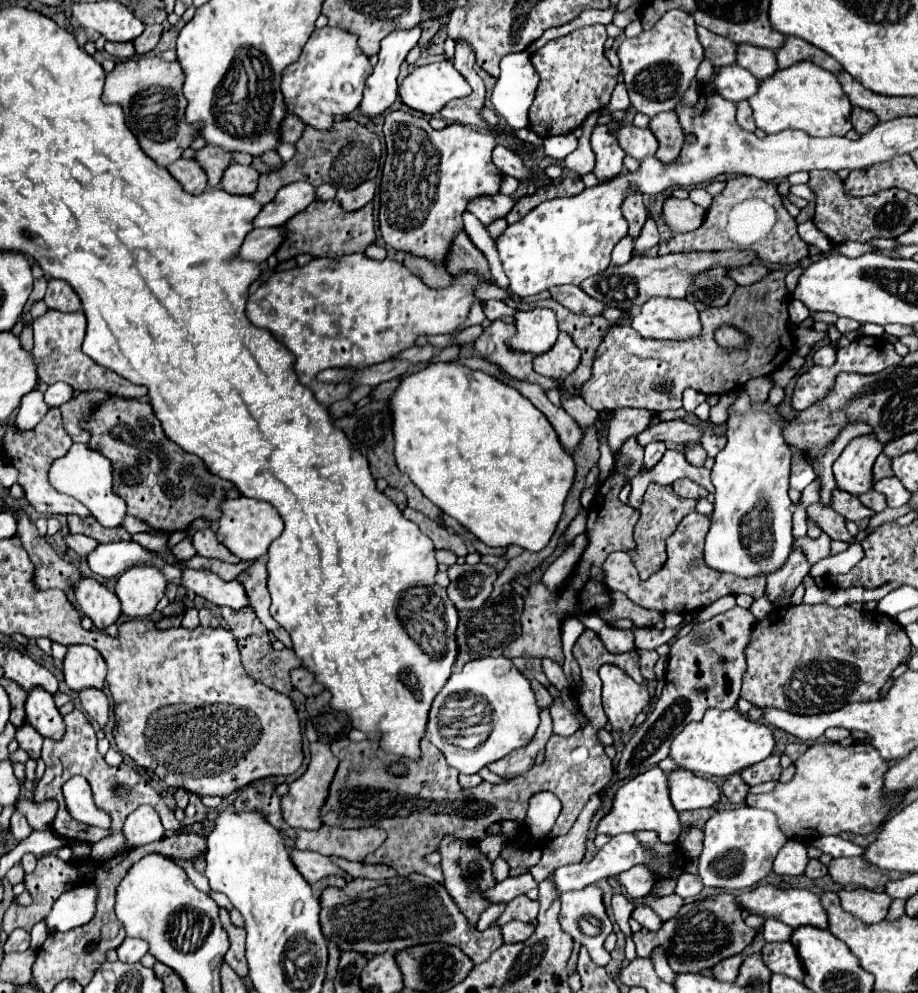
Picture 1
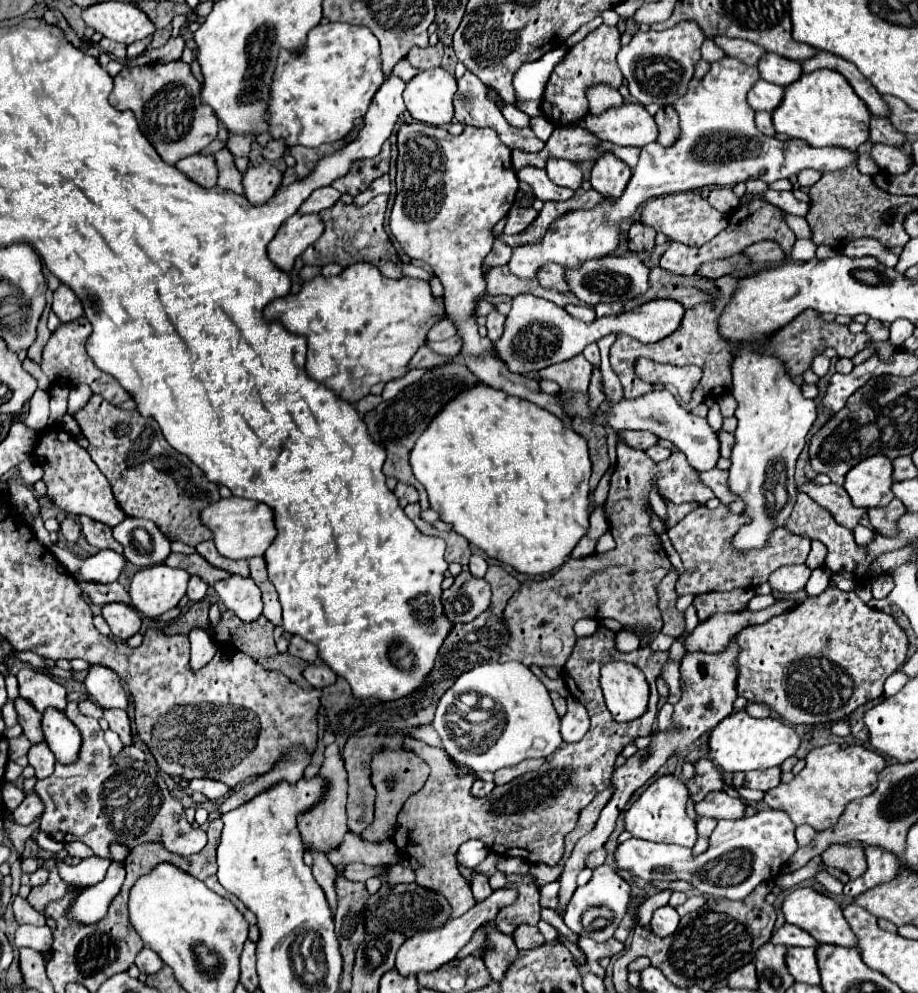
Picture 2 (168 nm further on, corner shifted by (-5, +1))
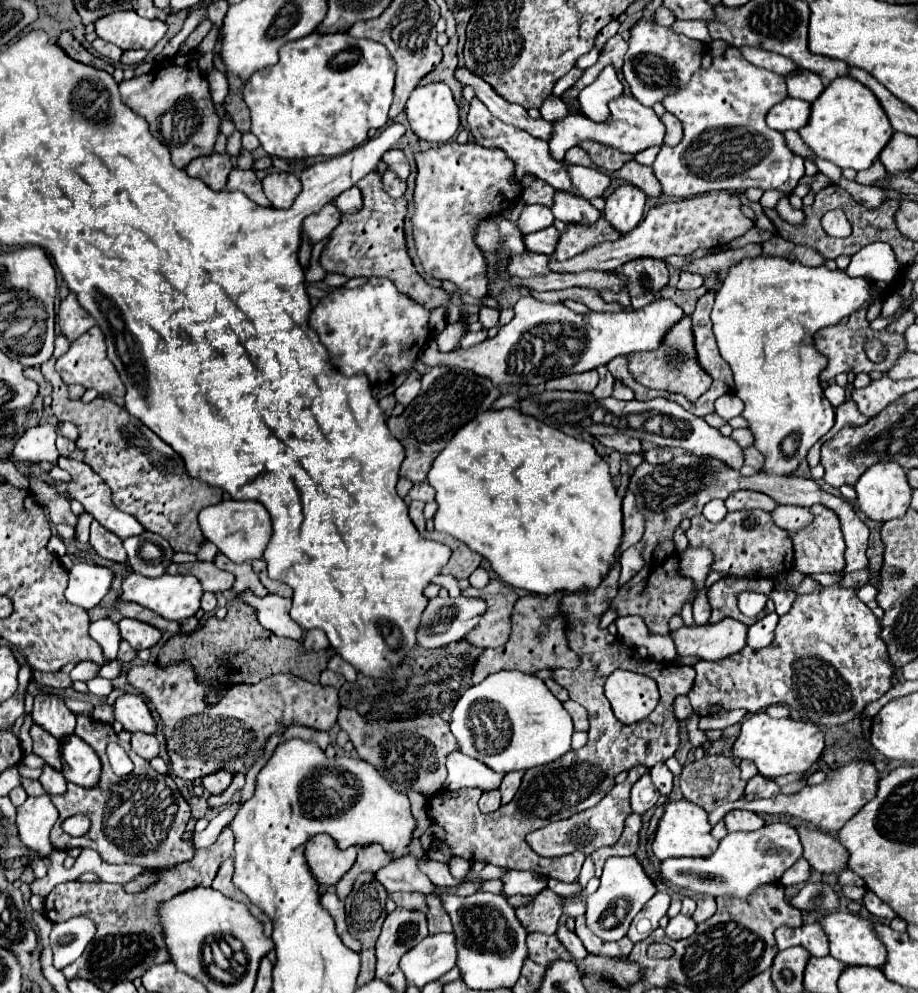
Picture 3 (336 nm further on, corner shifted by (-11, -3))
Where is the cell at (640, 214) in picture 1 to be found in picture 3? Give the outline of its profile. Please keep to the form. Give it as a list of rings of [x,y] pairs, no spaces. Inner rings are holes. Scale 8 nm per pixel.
[[[633,260],[621,266],[623,276],[627,276],[627,288],[631,296],[631,306],[635,310],[657,300],[663,286],[669,284],[669,270],[661,260]]]

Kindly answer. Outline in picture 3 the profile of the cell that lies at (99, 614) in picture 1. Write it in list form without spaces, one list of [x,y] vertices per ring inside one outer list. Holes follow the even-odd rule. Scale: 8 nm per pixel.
[[[123,618],[119,622],[119,630],[121,630],[121,638],[125,638],[131,648],[135,650],[143,650],[143,648],[151,648],[161,640],[161,632],[145,622],[139,620],[131,620],[131,618]]]

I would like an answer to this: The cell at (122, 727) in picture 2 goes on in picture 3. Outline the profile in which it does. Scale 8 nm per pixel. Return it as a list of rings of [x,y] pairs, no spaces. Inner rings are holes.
[[[135,732],[131,734],[131,748],[135,754],[139,754],[145,760],[153,760],[155,756],[159,756],[159,742],[155,736],[143,734],[143,732]]]

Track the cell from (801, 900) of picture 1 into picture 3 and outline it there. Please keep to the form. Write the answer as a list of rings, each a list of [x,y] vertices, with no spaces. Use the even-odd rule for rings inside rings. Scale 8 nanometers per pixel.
[[[831,912],[827,916],[819,918],[819,924],[825,928],[829,942],[831,942],[831,956],[841,960],[847,966],[873,966],[883,968],[887,962],[887,950],[885,944],[875,936],[875,926],[871,920],[861,918],[851,912]]]

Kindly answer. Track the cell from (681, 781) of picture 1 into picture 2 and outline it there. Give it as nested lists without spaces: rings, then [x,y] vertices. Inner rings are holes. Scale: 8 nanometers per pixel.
[[[709,792],[701,804],[695,804],[695,812],[699,816],[709,816],[709,818],[741,818],[743,816],[743,802],[739,798],[731,798],[727,792]]]

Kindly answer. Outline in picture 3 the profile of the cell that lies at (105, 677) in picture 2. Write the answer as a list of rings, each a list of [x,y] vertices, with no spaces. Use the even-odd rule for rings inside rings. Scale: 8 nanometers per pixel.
[[[123,694],[115,702],[115,718],[123,724],[127,732],[145,732],[145,734],[157,732],[157,722],[139,694]]]

